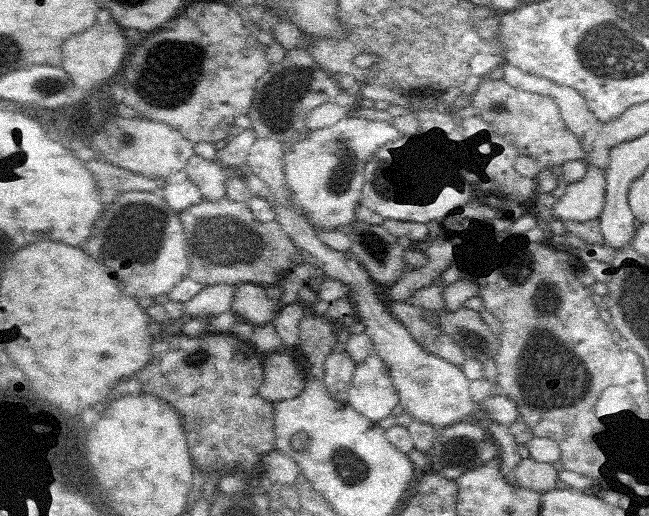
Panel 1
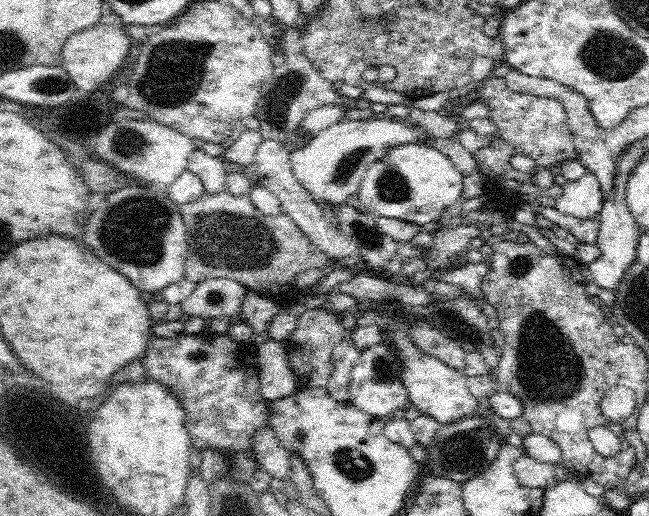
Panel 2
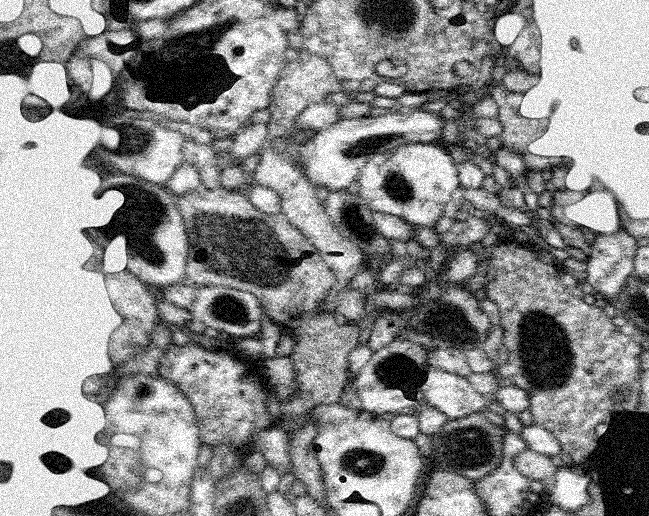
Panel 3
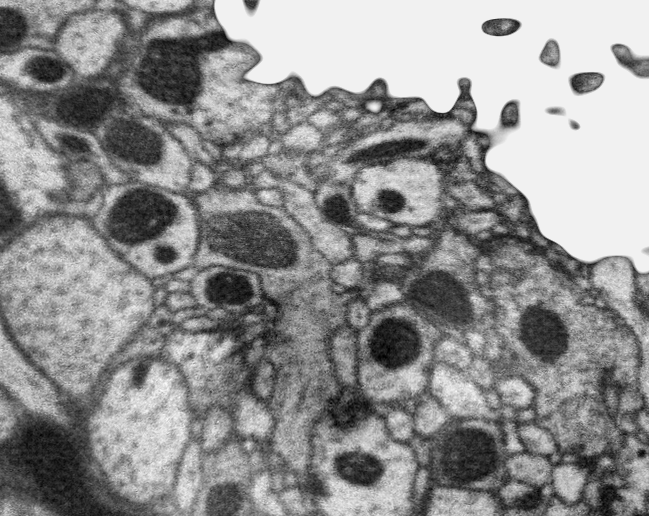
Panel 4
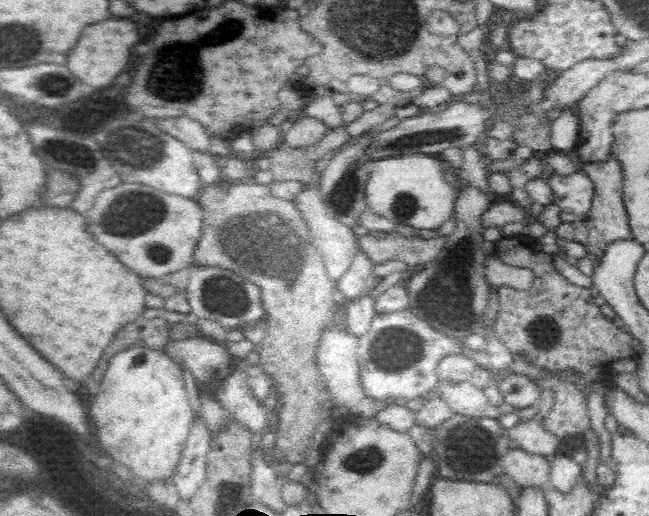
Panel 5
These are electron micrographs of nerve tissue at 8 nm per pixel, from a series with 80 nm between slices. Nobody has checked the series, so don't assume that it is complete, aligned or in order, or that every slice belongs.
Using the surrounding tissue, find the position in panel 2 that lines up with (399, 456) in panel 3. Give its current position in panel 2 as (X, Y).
(394, 461)

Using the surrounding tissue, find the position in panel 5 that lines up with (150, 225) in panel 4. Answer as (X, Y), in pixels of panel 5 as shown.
(142, 225)

